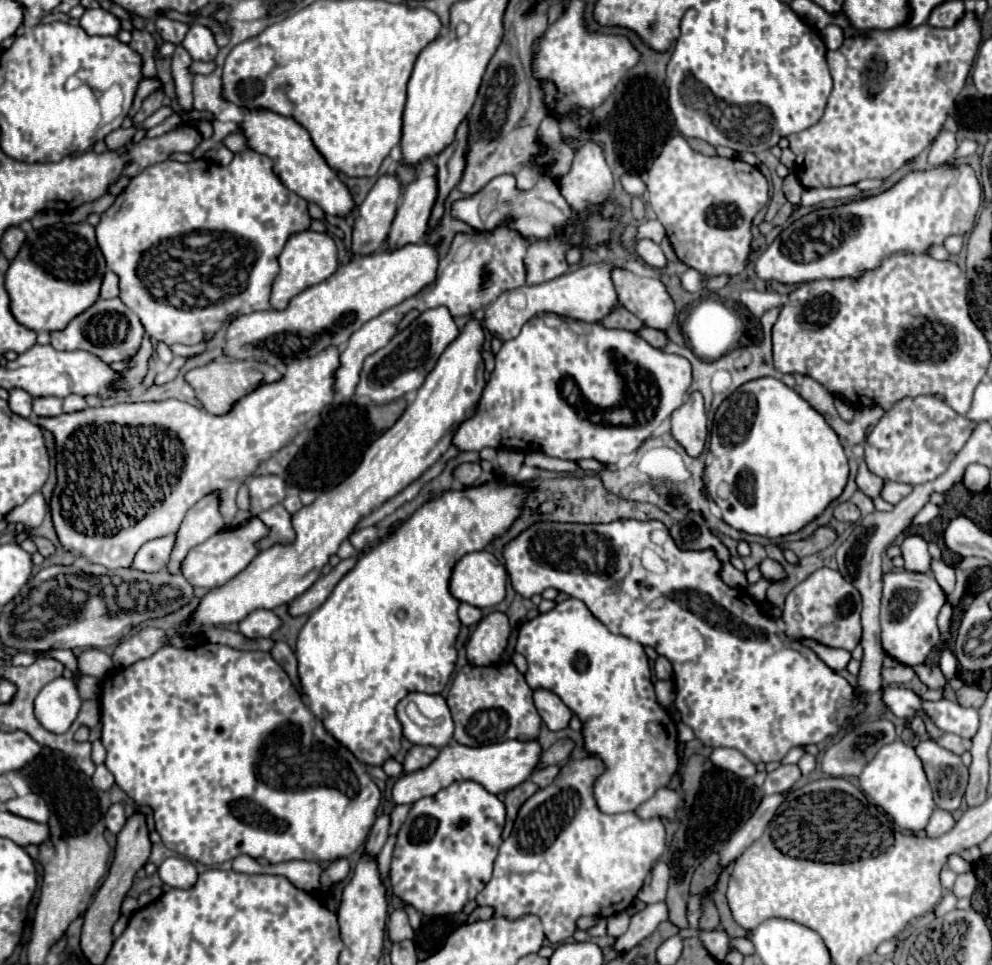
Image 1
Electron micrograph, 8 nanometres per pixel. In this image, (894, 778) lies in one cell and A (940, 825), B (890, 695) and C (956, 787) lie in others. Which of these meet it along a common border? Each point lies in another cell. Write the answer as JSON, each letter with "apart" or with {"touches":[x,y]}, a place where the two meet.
{"A":{"touches":[928,819]},"B":"apart","C":{"touches":[926,776]}}

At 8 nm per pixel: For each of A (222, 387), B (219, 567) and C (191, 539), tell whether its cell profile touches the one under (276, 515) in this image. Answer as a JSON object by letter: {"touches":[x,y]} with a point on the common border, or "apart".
{"A":"apart","B":{"touches":[265,525]},"C":"apart"}

